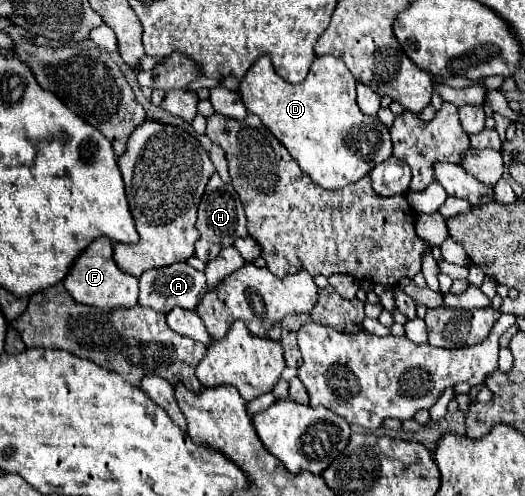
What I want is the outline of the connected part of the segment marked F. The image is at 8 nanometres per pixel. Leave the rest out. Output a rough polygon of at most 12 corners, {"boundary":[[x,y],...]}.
{"boundary":[[96,239],[62,281],[76,303],[134,307],[138,279]]}

